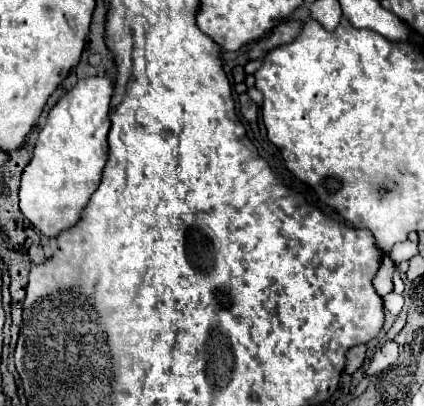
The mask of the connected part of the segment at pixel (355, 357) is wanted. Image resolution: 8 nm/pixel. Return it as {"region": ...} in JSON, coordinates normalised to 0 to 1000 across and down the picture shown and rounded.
{"region":[[[844,847],[816,867],[816,897],[811,897],[816,921],[835,921],[854,901],[858,867],[863,867],[863,847]]]}

